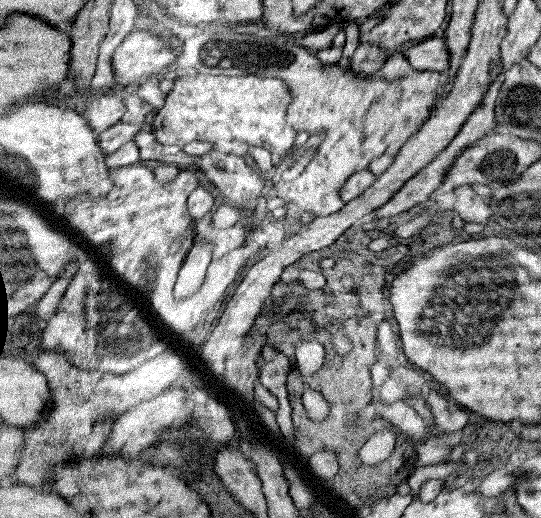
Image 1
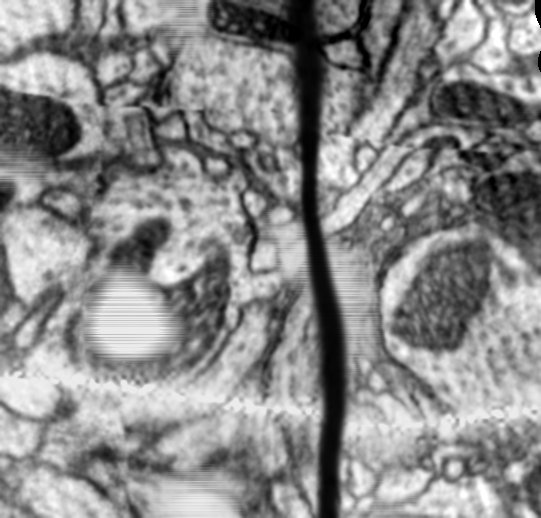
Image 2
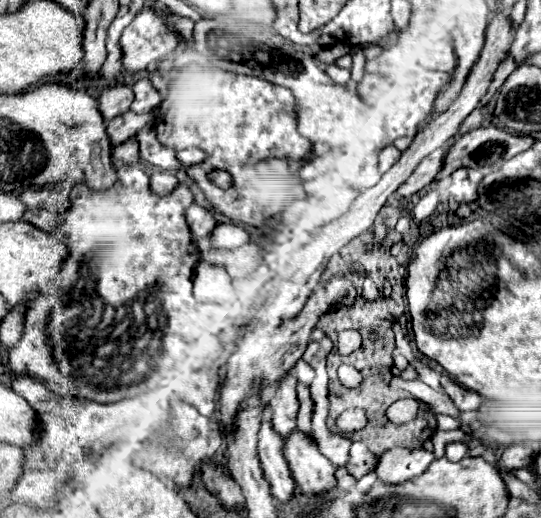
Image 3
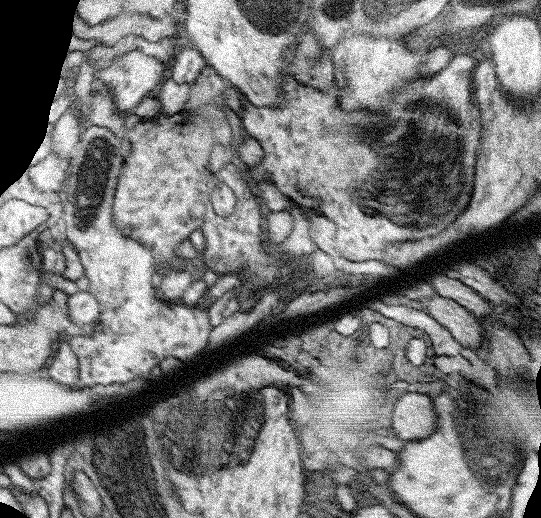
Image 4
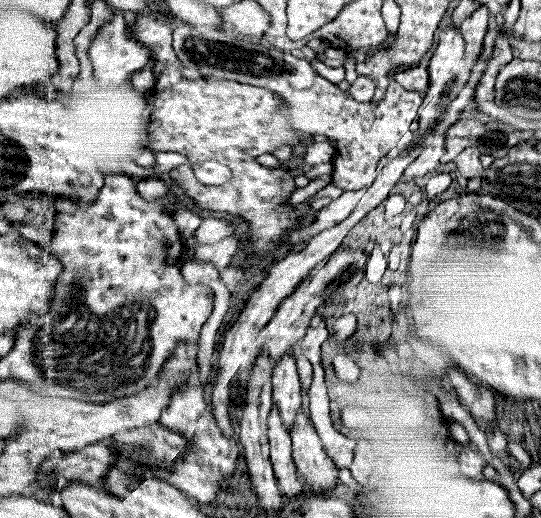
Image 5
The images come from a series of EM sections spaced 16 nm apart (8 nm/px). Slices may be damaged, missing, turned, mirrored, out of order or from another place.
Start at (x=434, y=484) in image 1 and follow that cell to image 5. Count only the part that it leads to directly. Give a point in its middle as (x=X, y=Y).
(x=469, y=461)

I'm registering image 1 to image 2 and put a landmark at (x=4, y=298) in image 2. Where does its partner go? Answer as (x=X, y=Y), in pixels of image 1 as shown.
(x=29, y=270)

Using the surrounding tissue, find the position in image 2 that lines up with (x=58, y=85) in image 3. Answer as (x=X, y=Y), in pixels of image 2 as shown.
(x=52, y=52)

